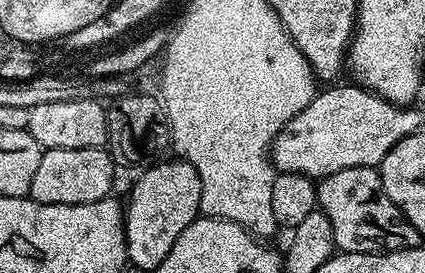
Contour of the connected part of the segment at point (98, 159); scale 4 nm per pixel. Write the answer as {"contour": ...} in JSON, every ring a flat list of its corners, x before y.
{"contour":[[58,148,45,150,30,184,29,198,42,204,90,204,113,193,117,163,104,148]]}

